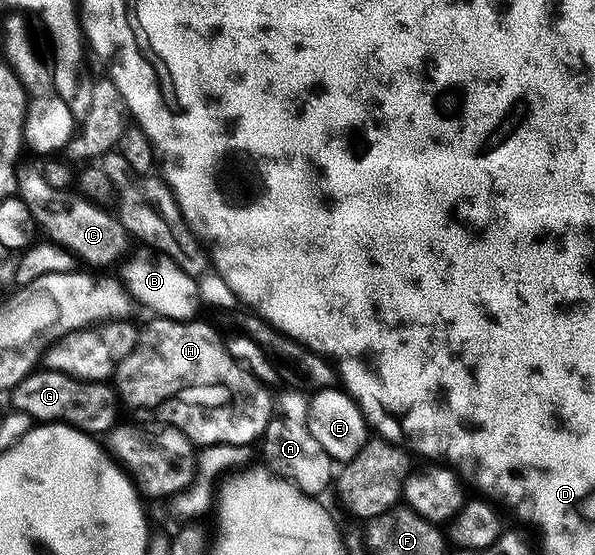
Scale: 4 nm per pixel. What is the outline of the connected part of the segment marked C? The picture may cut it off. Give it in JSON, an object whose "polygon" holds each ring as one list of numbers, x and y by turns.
{"polygon":[[20,165,16,170,16,195,21,198,27,206,29,214,32,216,34,225,38,231,48,241,56,244,78,261,83,260,91,266,109,266,115,263,123,253,126,252,129,242,131,243,130,235,127,234,125,226,122,225,120,219,113,215,108,209,102,206,95,205,88,198,84,198,80,193,71,191,70,189,59,189,52,187,47,183,44,173,37,167]]}

